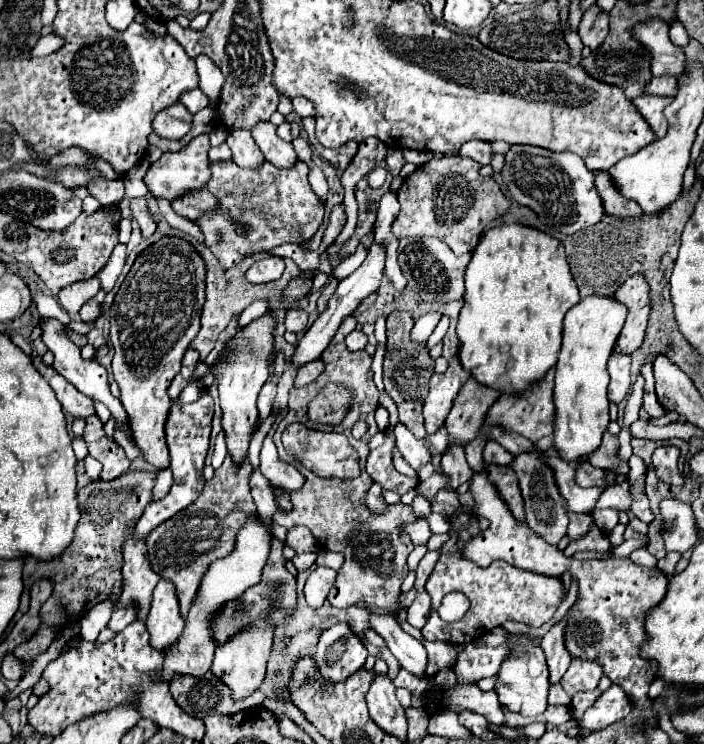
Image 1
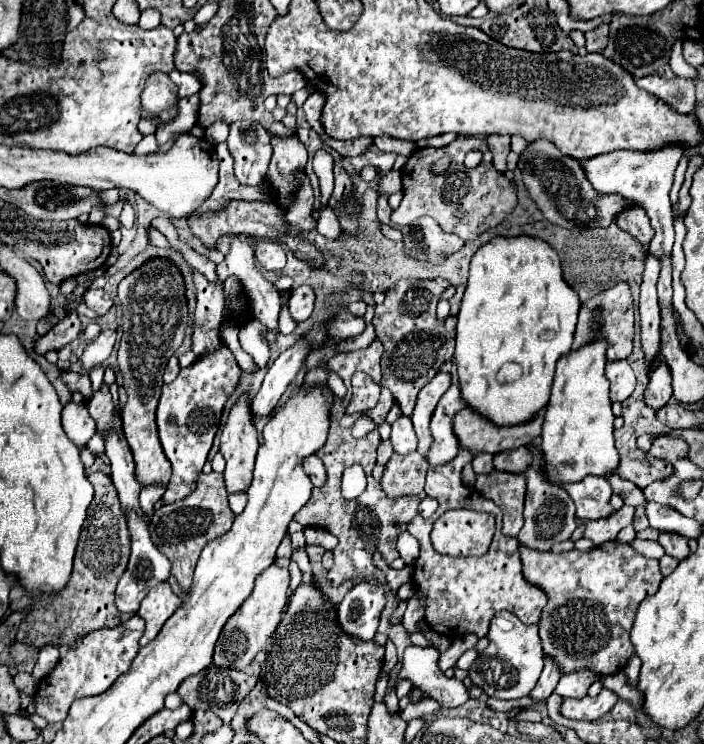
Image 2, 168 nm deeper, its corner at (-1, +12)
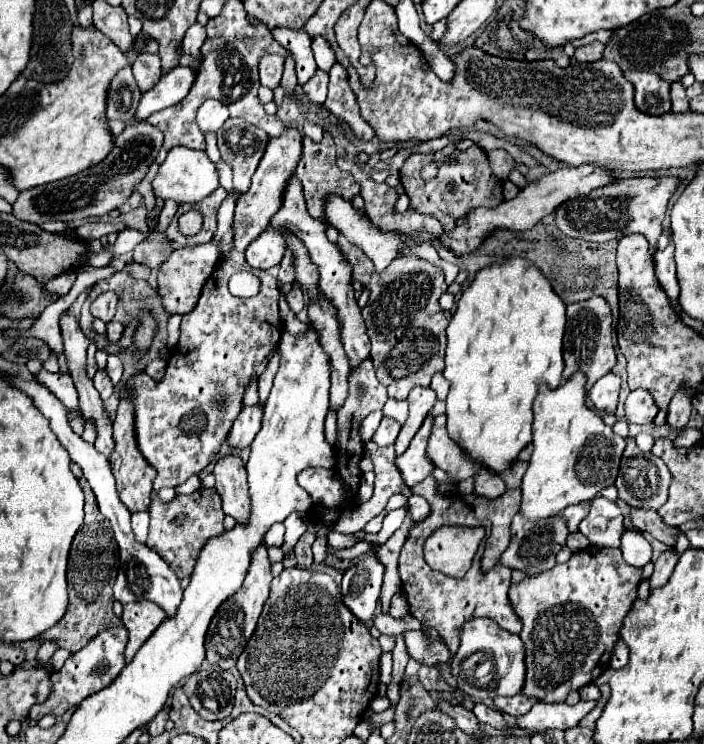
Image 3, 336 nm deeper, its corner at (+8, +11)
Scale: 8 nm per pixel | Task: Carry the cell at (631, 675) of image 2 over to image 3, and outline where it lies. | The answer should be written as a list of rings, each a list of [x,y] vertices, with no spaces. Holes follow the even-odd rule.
[[[619,639],[619,641],[615,643],[615,651],[613,651],[613,657],[611,657],[611,663],[609,663],[609,665],[611,665],[613,669],[621,669],[621,667],[627,665],[627,661],[629,661],[627,645],[625,645],[623,639]]]

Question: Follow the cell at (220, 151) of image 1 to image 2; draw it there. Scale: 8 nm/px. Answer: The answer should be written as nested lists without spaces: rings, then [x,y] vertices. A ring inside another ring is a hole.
[[[220,142],[216,144],[216,154],[218,154],[218,162],[220,162],[220,180],[210,196],[210,200],[206,200],[202,204],[202,212],[208,212],[208,210],[218,210],[222,206],[226,206],[228,200],[248,200],[248,202],[254,202],[254,200],[272,200],[272,194],[268,194],[268,186],[266,184],[260,184],[258,188],[250,188],[250,186],[244,186],[238,182],[238,178],[234,176],[234,160],[230,156],[230,150],[226,146],[226,142]]]

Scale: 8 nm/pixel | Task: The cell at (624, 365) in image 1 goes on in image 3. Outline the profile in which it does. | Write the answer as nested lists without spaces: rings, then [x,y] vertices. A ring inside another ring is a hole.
[[[607,373],[593,385],[593,389],[587,395],[593,401],[595,409],[605,413],[615,413],[619,389],[621,389],[621,379],[615,373]]]

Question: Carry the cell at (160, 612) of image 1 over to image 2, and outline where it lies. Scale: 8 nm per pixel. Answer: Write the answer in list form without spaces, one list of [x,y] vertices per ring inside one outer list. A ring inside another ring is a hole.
[[[168,582],[156,584],[146,594],[146,598],[142,600],[140,610],[138,610],[138,616],[146,620],[146,630],[144,630],[144,636],[140,640],[140,646],[146,646],[148,642],[152,642],[158,636],[164,622],[178,610],[180,604],[182,604],[180,596],[176,596],[172,592]]]

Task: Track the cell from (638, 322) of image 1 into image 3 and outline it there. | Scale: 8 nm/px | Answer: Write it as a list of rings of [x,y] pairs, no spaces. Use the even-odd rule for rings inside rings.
[[[591,297],[587,301],[579,301],[567,305],[567,327],[563,339],[563,357],[565,357],[565,371],[563,381],[567,381],[575,373],[583,373],[587,377],[585,389],[589,391],[593,383],[607,375],[615,365],[615,349],[611,343],[611,309],[605,299]]]

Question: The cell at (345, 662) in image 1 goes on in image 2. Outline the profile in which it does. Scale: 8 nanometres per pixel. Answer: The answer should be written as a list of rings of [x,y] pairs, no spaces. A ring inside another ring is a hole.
[[[378,580],[356,584],[338,604],[338,626],[350,638],[368,642],[378,628],[380,612],[386,604],[386,590]]]

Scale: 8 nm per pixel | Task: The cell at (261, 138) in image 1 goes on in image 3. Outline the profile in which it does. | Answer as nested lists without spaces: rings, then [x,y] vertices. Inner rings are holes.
[[[293,177],[293,181],[289,181],[289,189],[285,191],[285,201],[283,201],[281,209],[273,215],[271,227],[273,227],[273,229],[279,229],[279,231],[293,233],[293,235],[295,235],[297,239],[301,239],[303,245],[307,247],[309,257],[311,257],[311,263],[317,265],[317,271],[319,271],[319,283],[317,283],[319,295],[325,297],[327,301],[331,301],[331,305],[336,308],[341,324],[341,340],[346,355],[349,358],[349,365],[351,365],[351,369],[357,369],[357,367],[361,365],[361,361],[369,359],[371,343],[369,343],[369,337],[367,337],[367,333],[365,333],[365,323],[363,323],[361,309],[357,304],[356,298],[353,297],[351,267],[349,267],[349,263],[343,259],[343,255],[341,255],[341,251],[337,249],[337,245],[333,245],[333,243],[327,239],[327,235],[325,235],[327,225],[325,225],[323,221],[319,221],[319,219],[313,219],[313,217],[307,213],[305,199],[303,199],[303,189],[301,189],[301,183],[297,181],[297,177]]]

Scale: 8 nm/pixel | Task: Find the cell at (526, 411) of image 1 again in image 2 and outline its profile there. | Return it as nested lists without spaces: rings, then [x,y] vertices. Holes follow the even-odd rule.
[[[464,408],[454,418],[454,432],[460,440],[460,446],[470,448],[472,454],[476,452],[496,454],[496,452],[504,452],[504,450],[518,448],[532,442],[542,432],[544,412],[546,408],[542,408],[540,412],[534,414],[532,420],[522,424],[498,426],[486,416],[478,414],[476,410]]]

